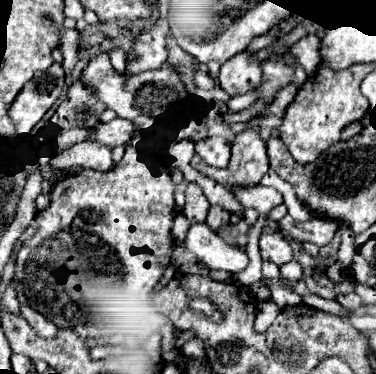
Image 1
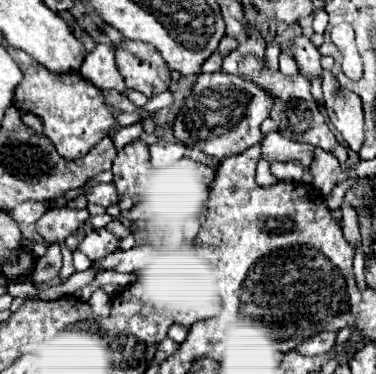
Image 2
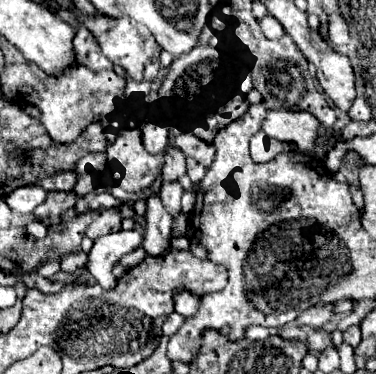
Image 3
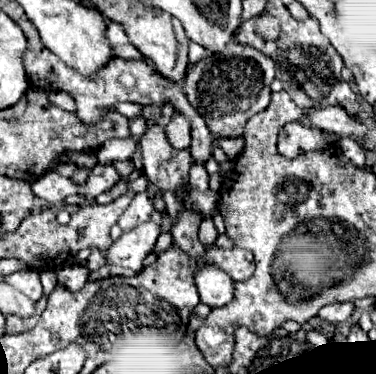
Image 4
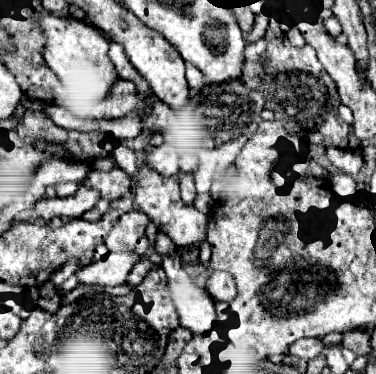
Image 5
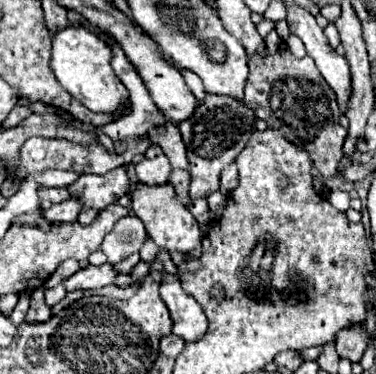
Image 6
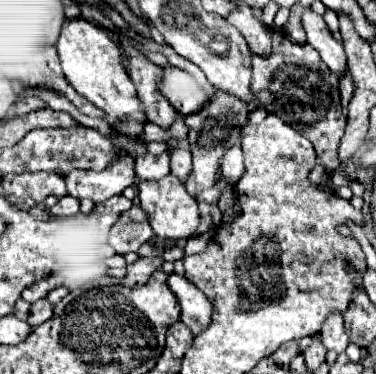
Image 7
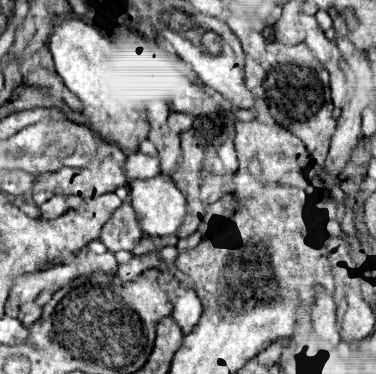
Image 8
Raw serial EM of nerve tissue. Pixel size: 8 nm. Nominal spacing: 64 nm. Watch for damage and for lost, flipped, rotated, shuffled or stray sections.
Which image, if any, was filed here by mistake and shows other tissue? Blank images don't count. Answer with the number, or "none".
none

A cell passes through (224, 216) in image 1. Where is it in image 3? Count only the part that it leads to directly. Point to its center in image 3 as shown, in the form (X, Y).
(158, 242)

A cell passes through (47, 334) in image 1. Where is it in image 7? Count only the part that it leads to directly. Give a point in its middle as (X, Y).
(284, 355)

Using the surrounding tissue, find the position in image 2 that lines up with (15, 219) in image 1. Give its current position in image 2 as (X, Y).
(358, 236)

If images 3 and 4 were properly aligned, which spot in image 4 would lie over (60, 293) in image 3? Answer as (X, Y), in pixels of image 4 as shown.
(87, 284)

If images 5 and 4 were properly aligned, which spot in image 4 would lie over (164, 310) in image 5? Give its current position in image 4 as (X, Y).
(182, 287)

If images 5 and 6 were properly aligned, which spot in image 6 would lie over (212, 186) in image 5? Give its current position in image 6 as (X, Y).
(208, 195)

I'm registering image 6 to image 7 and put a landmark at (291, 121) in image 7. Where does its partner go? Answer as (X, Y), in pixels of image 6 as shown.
(288, 132)

